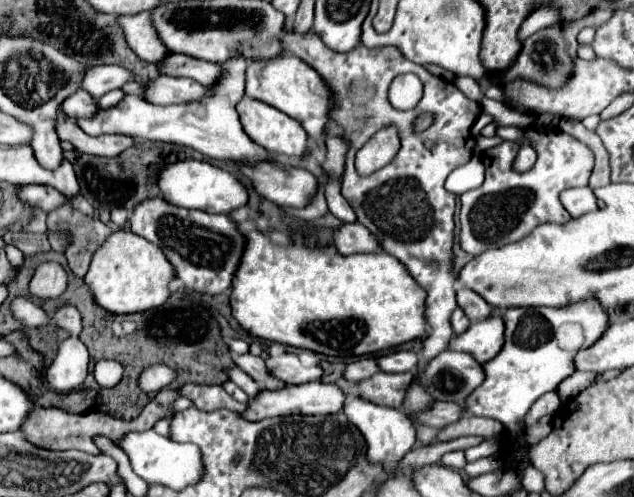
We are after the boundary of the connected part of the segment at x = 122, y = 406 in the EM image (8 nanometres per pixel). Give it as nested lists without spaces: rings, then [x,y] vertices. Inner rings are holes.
[[[69,274],[69,286],[59,298],[55,298],[55,300],[37,300],[37,298],[33,298],[33,302],[39,304],[47,312],[47,316],[53,316],[55,308],[65,304],[65,302],[77,306],[77,310],[81,312],[81,318],[83,318],[83,330],[79,334],[79,340],[87,346],[89,356],[91,356],[89,376],[83,382],[83,388],[97,390],[95,410],[99,410],[103,414],[109,414],[113,418],[131,420],[131,418],[135,418],[135,414],[141,412],[143,394],[137,386],[137,376],[149,364],[163,362],[163,364],[175,368],[177,370],[177,380],[175,380],[173,388],[179,388],[187,382],[193,382],[193,384],[223,384],[227,380],[223,370],[233,366],[229,348],[221,340],[219,326],[213,322],[215,318],[203,306],[195,306],[195,304],[177,306],[177,302],[171,300],[171,302],[165,304],[165,308],[147,310],[147,312],[129,314],[129,316],[115,316],[115,314],[109,314],[109,312],[101,310],[93,302],[91,292],[85,286],[85,282],[81,278],[75,278],[73,274]],[[103,358],[105,360],[115,360],[125,368],[121,382],[113,388],[99,388],[97,382],[93,380],[93,366],[95,366],[95,362],[99,362]]]

